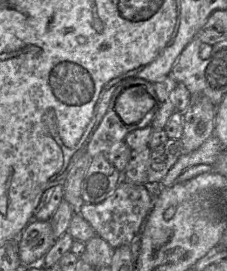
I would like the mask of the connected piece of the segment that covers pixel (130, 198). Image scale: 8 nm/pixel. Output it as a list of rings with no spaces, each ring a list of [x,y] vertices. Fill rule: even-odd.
[[[123,179],[116,189],[102,202],[84,203],[79,207],[79,214],[91,225],[96,234],[113,248],[130,245],[139,237],[143,225],[153,208],[154,197],[145,184],[134,184]]]

